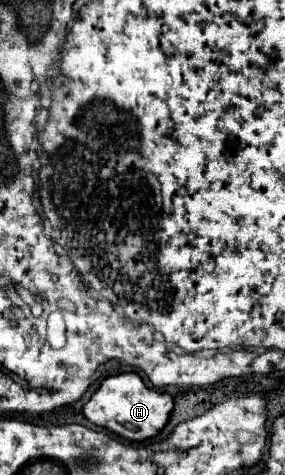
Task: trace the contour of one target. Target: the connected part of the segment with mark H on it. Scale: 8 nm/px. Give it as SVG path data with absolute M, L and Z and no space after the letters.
M121 373L107 377L91 399L83 405L83 415L97 427L105 427L129 441L145 441L155 437L169 419L173 397L149 389L137 373Z

